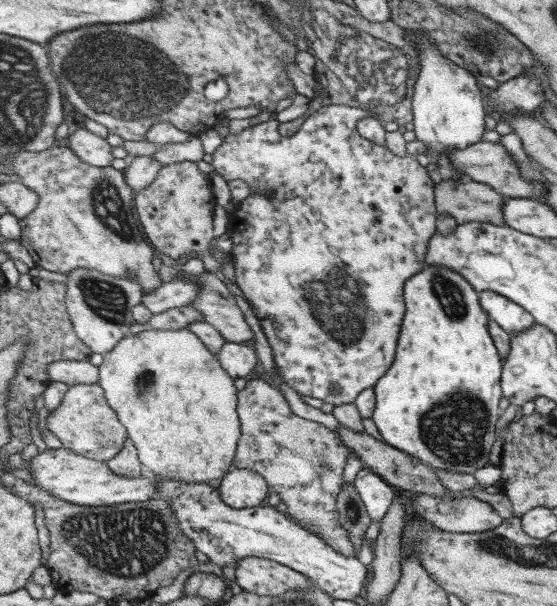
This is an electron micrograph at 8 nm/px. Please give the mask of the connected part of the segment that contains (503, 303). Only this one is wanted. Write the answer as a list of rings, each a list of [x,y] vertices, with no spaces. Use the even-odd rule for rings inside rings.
[[[481,292],[483,310],[487,311],[490,319],[495,319],[499,325],[513,335],[519,335],[534,325],[534,318],[521,305],[514,303],[495,292]]]

